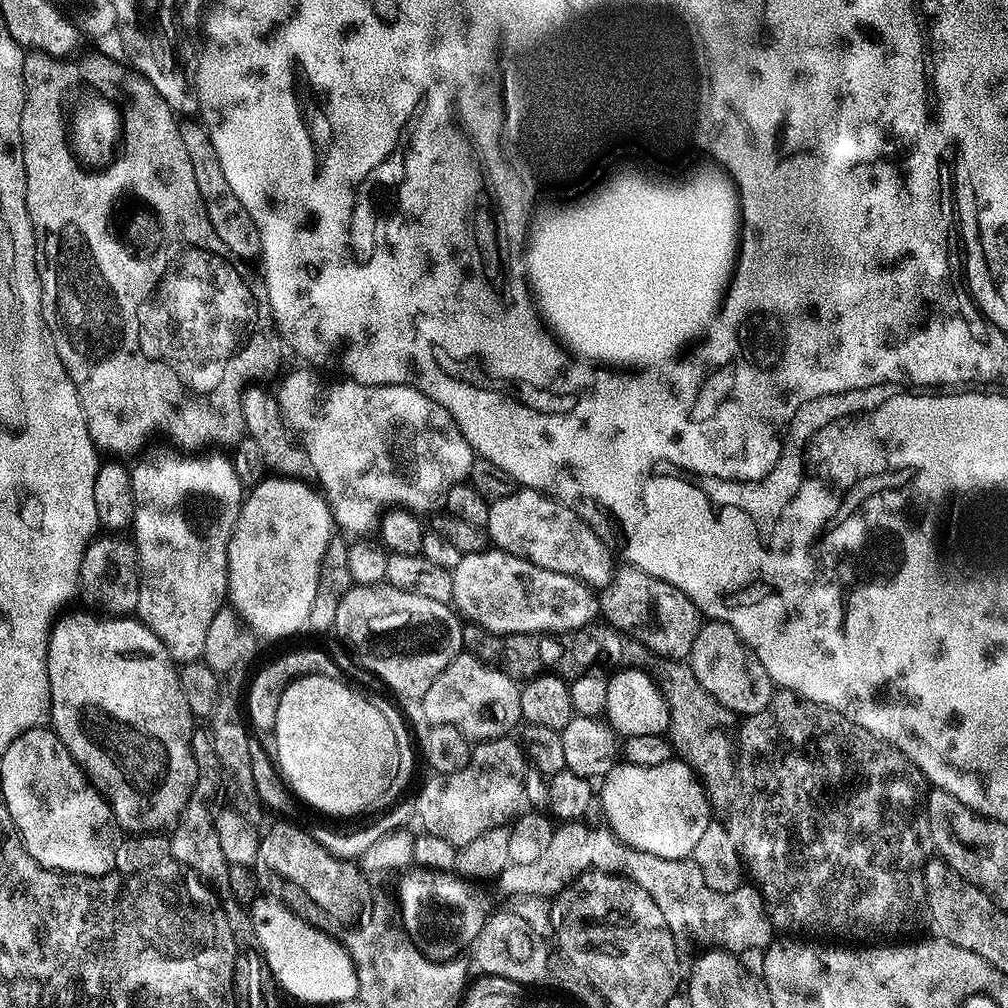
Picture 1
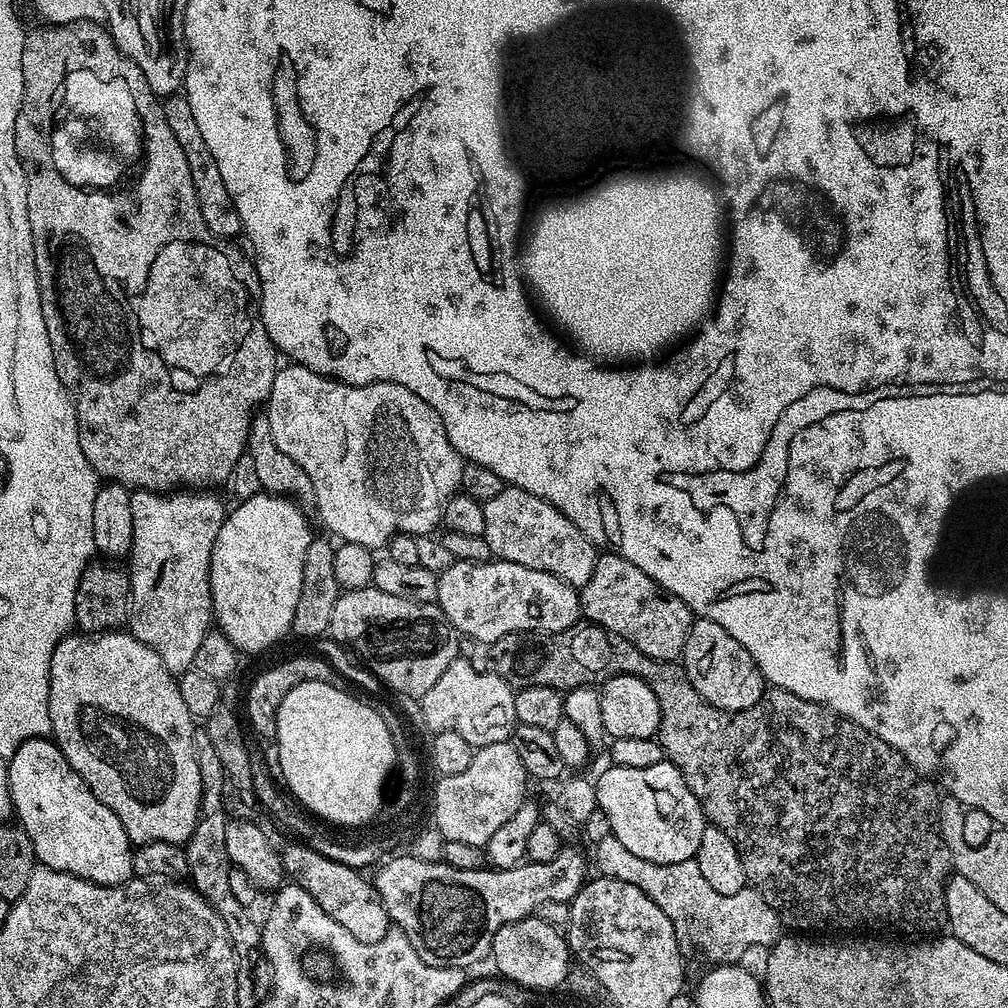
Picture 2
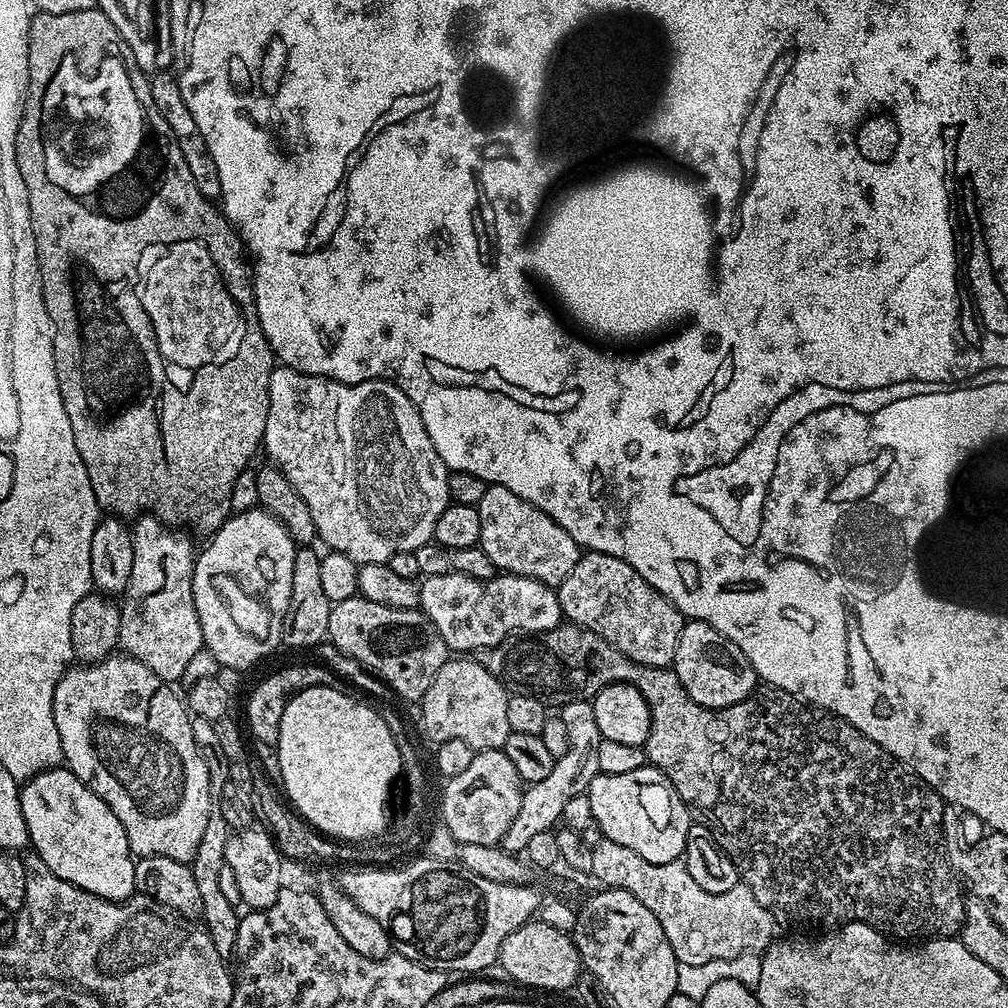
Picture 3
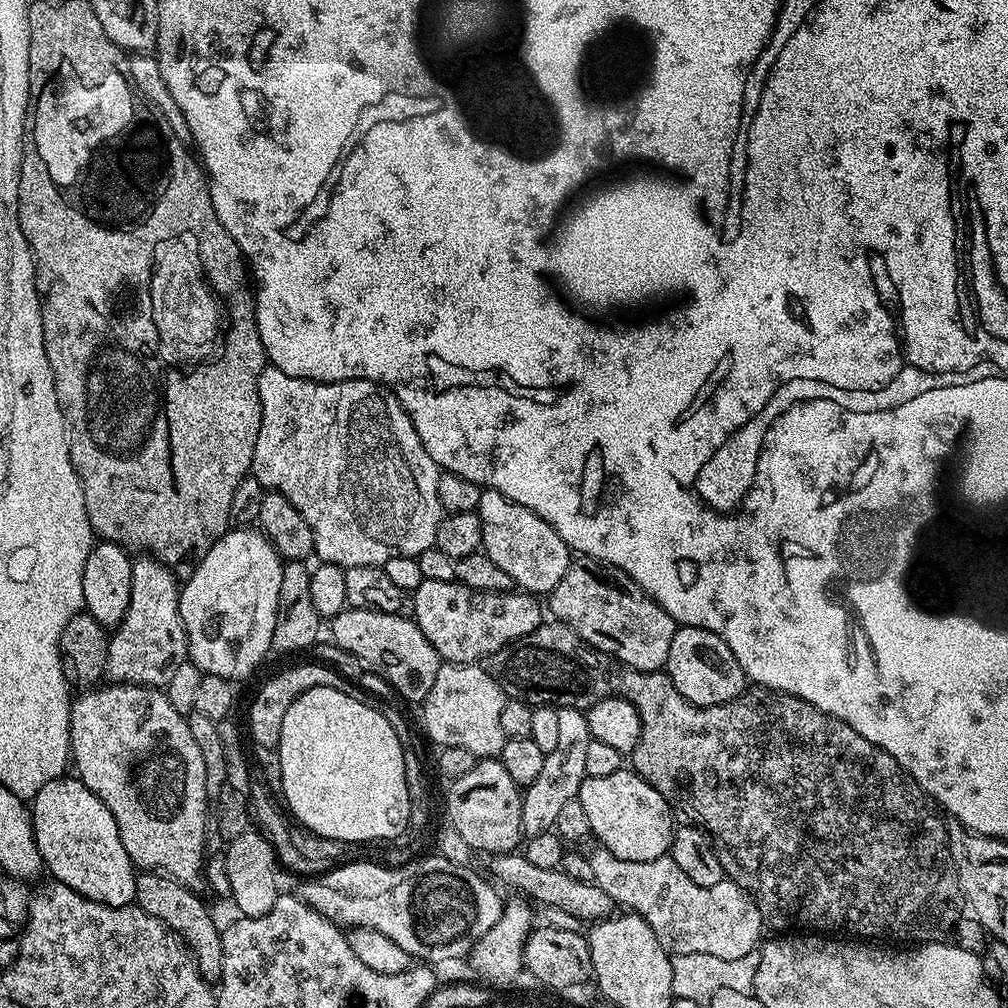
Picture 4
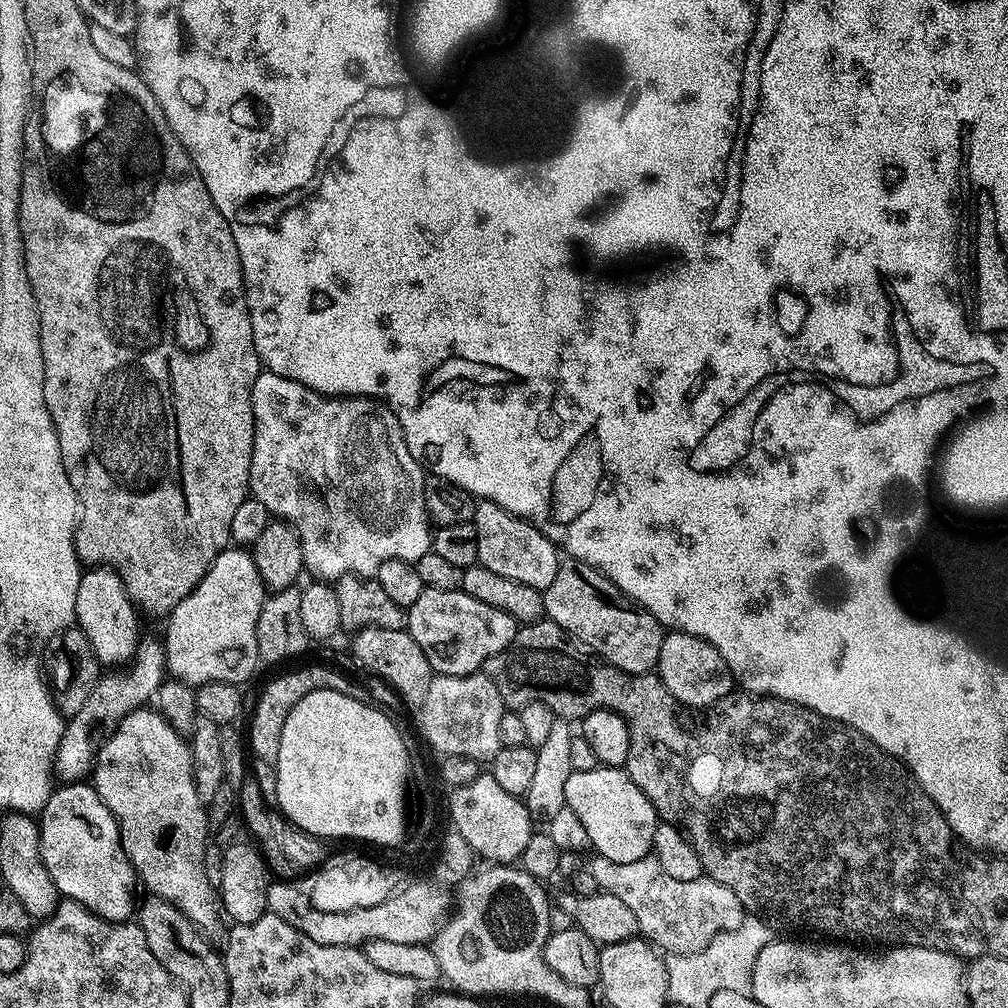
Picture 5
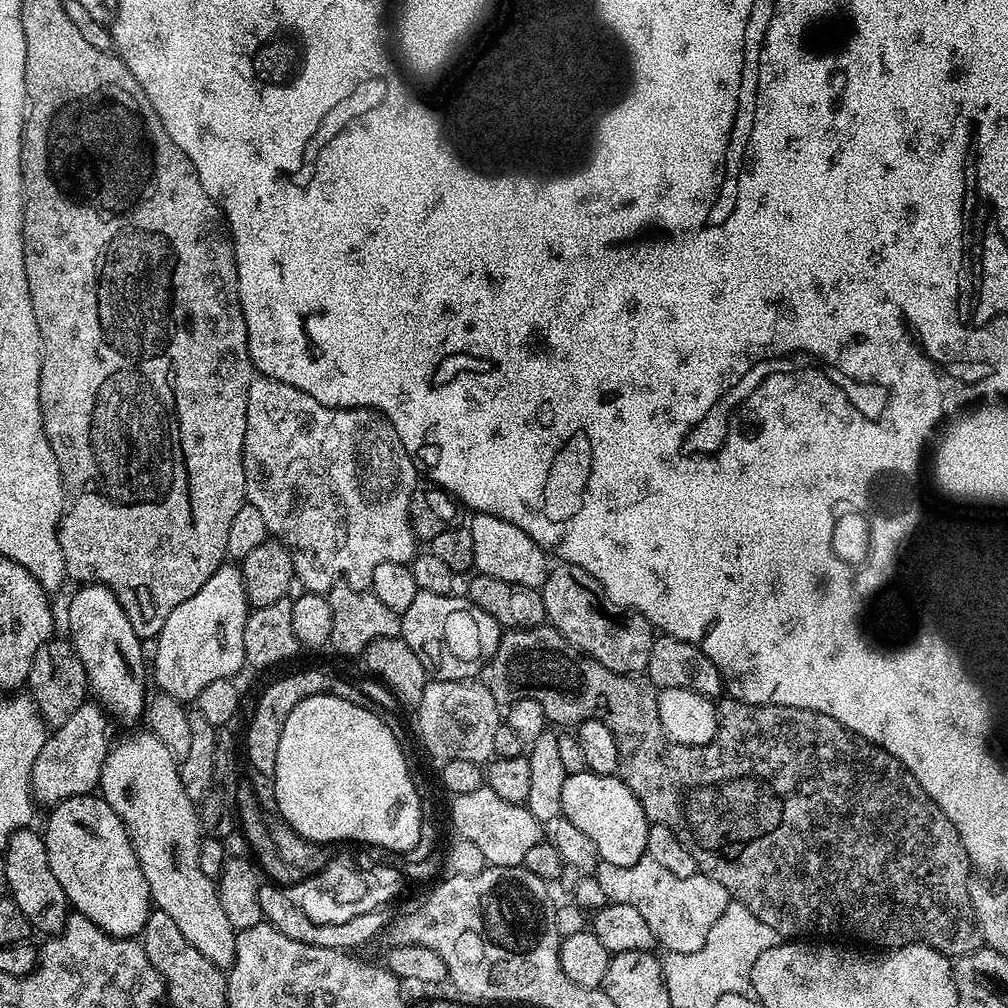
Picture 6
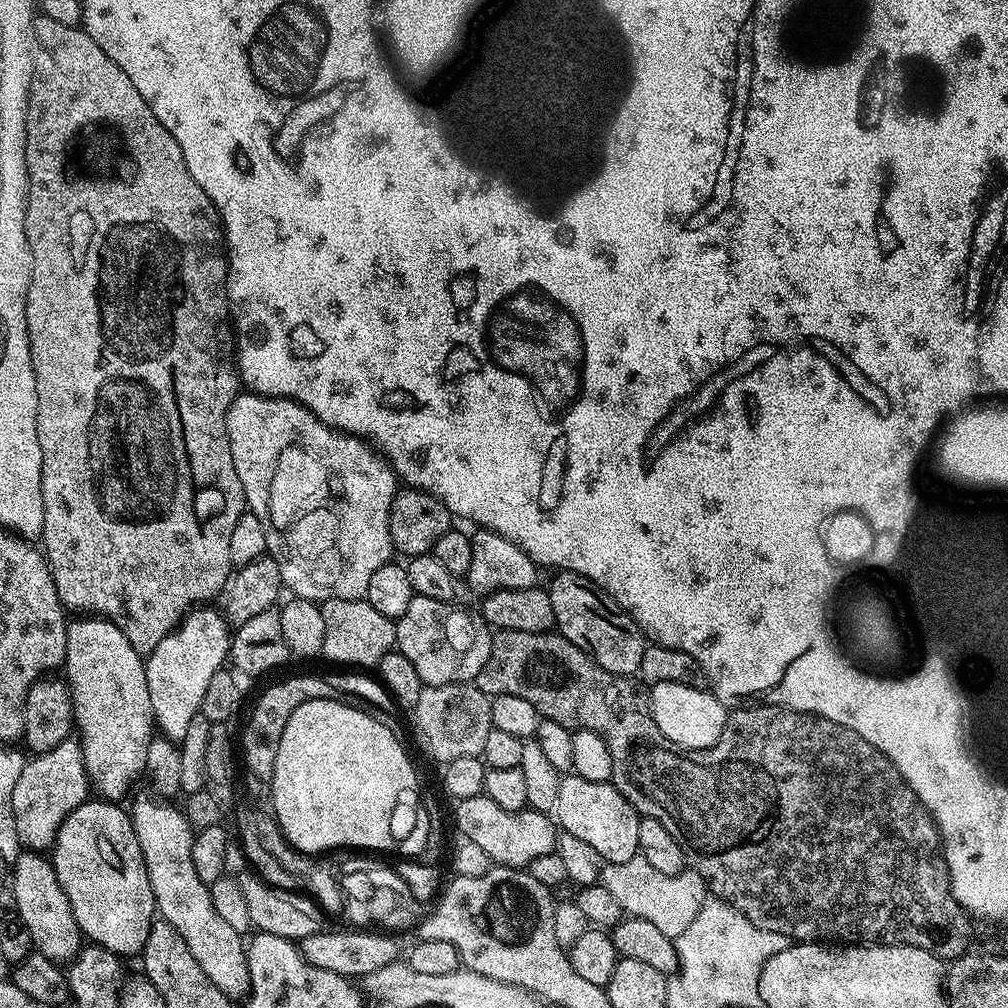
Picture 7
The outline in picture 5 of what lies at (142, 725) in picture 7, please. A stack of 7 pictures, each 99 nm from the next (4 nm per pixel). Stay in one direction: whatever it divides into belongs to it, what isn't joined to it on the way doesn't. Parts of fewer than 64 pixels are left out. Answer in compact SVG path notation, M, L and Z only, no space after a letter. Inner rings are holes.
M92 566L81 575L76 595L75 623L90 638L97 660L104 666L116 666L131 659L141 637L136 621L137 605L124 588L122 578L110 567Z

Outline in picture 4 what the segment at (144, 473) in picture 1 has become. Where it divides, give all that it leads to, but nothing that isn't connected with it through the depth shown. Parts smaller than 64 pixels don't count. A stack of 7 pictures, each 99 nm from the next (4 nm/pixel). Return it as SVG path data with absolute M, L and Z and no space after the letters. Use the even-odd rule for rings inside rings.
M133 559L130 606L108 642L104 674L109 681L163 689L178 666L188 660L188 639L180 613L180 589L176 573L159 560Z

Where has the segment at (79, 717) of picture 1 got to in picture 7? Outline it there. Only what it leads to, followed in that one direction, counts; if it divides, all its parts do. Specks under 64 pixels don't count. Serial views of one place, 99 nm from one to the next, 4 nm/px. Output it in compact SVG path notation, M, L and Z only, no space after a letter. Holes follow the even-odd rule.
M140 796L133 802L130 815L134 834L138 838L138 846L142 846L146 874L150 878L150 890L154 890L159 919L165 920L167 924L174 926L174 930L178 930L178 934L182 934L182 942L190 946L190 954L194 954L198 966L202 966L202 971L206 973L206 978L210 978L210 982L214 982L214 986L218 986L222 994L226 994L233 1002L243 1001L250 988L245 937L236 932L234 926L228 925L218 915L218 910L214 910L212 889L206 882L202 882L202 878L198 878L198 870L194 870L194 854L192 853L194 829L187 815L181 809L179 812L174 806L175 803L148 796Z

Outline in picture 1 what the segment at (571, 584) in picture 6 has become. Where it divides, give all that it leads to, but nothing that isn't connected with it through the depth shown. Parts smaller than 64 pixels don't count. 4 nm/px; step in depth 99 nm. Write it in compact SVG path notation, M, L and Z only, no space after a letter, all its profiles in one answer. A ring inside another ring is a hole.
M631 566L617 567L610 583L599 593L600 616L619 632L632 636L654 654L671 660L687 661L692 655L694 638L702 623L702 614L682 590L670 582L654 578Z

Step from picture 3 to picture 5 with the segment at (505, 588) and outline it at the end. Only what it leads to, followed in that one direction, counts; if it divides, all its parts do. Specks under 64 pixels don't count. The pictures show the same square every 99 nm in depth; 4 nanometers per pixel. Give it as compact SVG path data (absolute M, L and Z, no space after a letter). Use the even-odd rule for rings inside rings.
M425 588L422 594L418 594L418 602L414 602L414 606L406 609L408 613L407 631L414 638L414 642L418 642L418 646L422 646L422 654L426 654L426 662L430 662L433 673L442 676L465 676L471 672L479 672L483 669L485 662L494 654L498 654L502 650L506 650L506 646L510 646L512 639L516 637L518 631L518 621L510 614L506 614L502 610L494 610L494 606L486 606L486 602L478 602L478 598L470 598L470 594L459 590L434 590L433 588Z

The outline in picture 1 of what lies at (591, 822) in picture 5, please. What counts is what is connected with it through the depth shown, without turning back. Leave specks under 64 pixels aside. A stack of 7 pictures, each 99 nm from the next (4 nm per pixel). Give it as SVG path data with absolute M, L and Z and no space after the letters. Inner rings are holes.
M673 758L662 762L662 766L634 766L627 762L617 763L616 767L603 777L601 786L598 788L598 804L604 807L604 816L608 819L607 827L614 833L617 841L623 842L629 848L637 848L642 850L646 854L654 854L658 858L670 858L671 860L687 860L693 855L692 851L696 847L699 849L701 845L705 843L706 837L709 835L710 829L708 829L708 823L711 822L712 816L714 817L714 809L709 801L708 793L705 792L703 784L700 782L700 777L692 771L692 768L685 764L683 760L679 758Z

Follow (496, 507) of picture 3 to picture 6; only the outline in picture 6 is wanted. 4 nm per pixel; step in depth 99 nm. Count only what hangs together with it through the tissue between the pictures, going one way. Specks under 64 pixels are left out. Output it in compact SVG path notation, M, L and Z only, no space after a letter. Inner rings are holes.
M485 512L473 515L470 521L474 538L473 569L481 576L502 578L502 582L518 582L518 586L530 586L543 589L550 571L549 557L544 549L526 534L526 530L518 530L514 522L506 522L502 518L494 518L494 514Z

